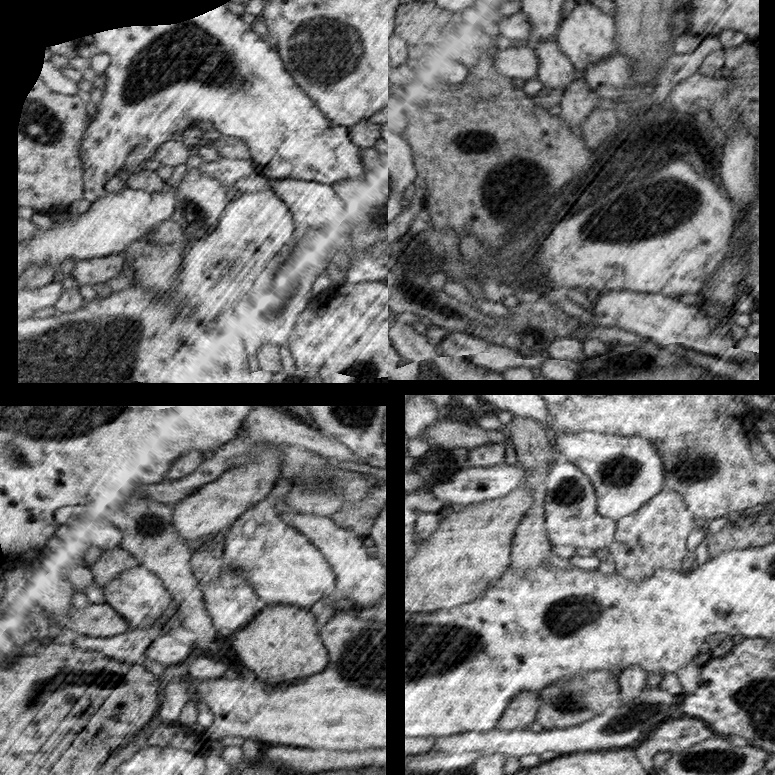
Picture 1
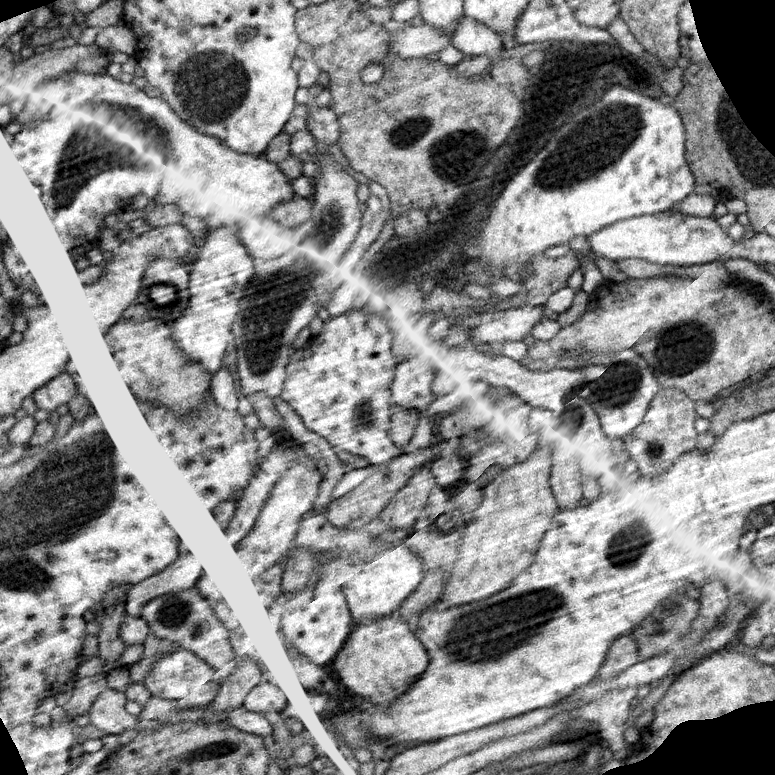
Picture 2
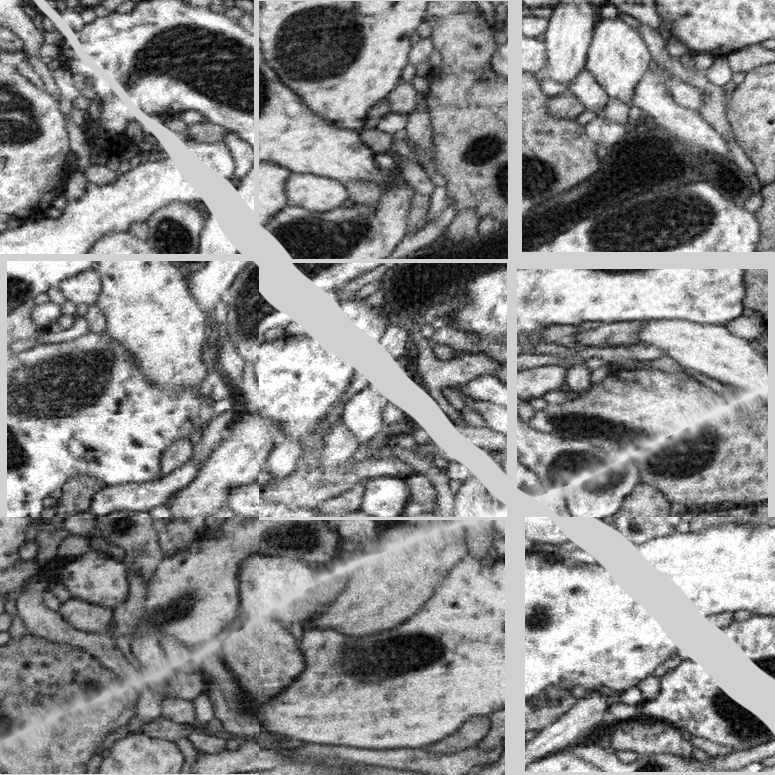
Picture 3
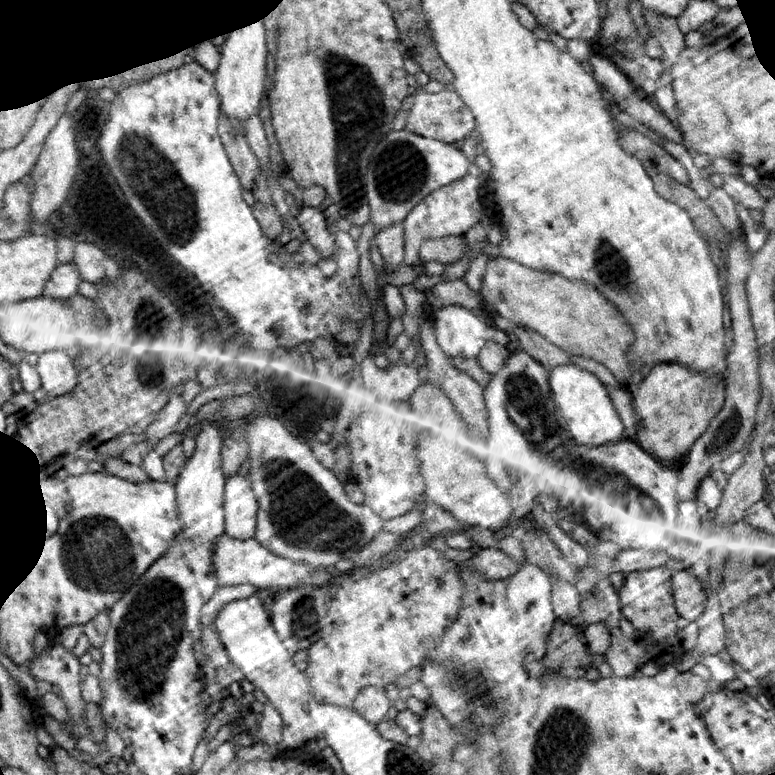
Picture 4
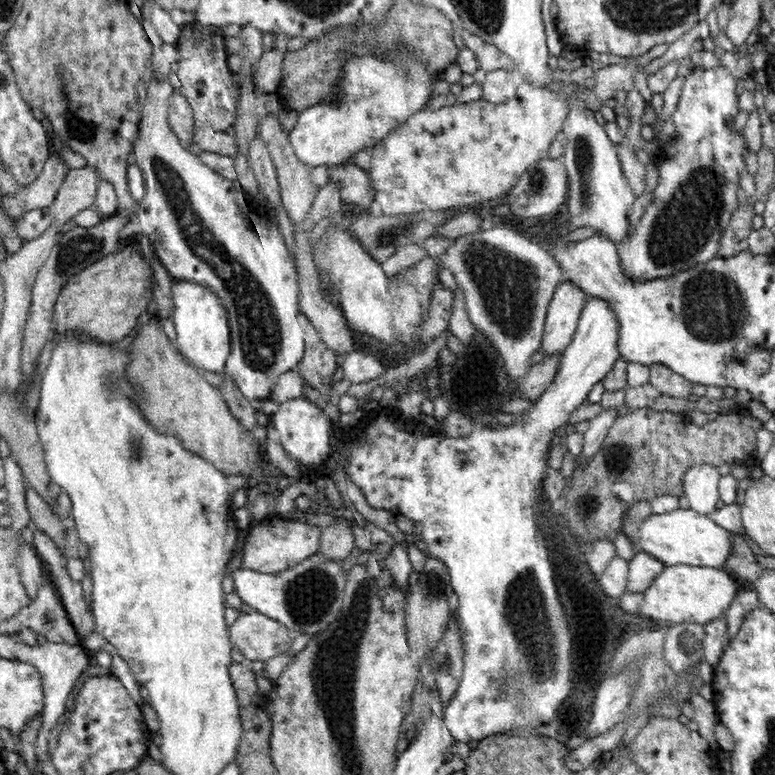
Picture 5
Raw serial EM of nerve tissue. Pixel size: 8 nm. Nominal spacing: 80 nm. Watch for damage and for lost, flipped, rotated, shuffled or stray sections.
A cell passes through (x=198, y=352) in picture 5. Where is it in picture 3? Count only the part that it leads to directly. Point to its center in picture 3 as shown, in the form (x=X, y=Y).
(x=259, y=589)

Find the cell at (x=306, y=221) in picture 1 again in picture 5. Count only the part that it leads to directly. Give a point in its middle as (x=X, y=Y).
(x=561, y=319)

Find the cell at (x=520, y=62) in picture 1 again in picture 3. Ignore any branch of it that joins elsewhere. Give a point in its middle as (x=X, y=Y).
(x=527, y=54)

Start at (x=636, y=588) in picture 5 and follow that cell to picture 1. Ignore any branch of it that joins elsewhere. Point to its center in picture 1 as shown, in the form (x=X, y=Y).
(x=557, y=71)

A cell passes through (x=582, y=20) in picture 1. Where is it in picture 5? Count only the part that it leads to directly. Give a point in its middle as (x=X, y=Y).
(x=685, y=594)

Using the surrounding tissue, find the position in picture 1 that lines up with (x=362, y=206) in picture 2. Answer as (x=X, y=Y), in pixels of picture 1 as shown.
(x=403, y=198)

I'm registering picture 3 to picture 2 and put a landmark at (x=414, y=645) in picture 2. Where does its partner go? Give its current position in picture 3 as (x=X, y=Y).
(x=291, y=647)

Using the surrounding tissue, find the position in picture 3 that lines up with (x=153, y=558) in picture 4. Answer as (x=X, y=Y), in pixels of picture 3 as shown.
(x=296, y=99)

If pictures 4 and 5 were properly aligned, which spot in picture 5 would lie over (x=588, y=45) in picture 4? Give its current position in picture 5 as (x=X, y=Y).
(x=93, y=662)

